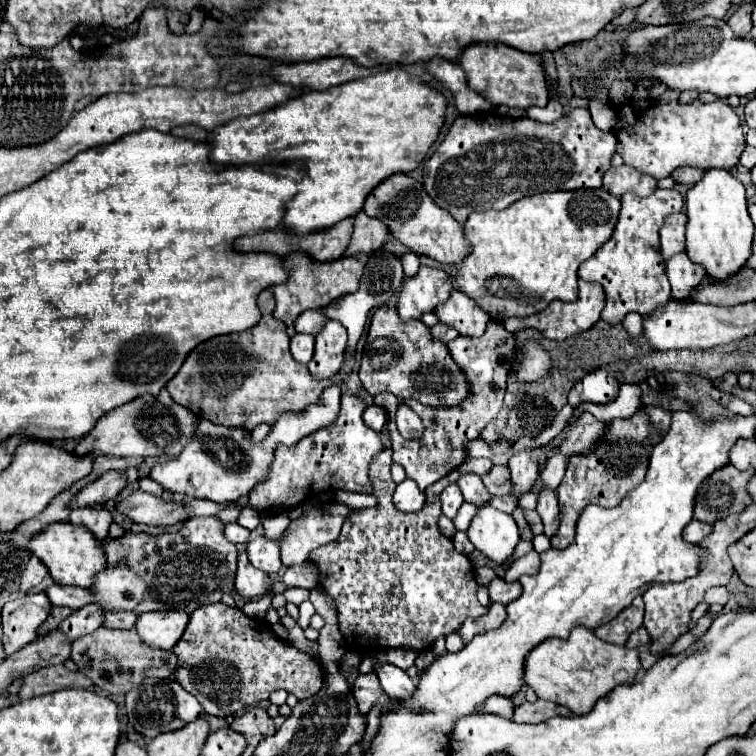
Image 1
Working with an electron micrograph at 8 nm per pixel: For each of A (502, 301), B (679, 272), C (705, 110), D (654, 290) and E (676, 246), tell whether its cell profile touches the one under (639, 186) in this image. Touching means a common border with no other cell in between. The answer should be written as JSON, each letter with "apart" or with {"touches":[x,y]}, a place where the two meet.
{"A":{"touches":[609,192]},"B":"apart","C":{"touches":[639,170]},"D":{"touches":[638,195]},"E":"apart"}

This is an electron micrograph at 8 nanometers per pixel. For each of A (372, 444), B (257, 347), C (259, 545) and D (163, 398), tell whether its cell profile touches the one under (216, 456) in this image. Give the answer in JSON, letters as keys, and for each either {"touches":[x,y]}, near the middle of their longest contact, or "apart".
{"A":{"touches":[268,468]},"B":{"touches":[224,425]},"C":"apart","D":{"touches":[185,446]}}

